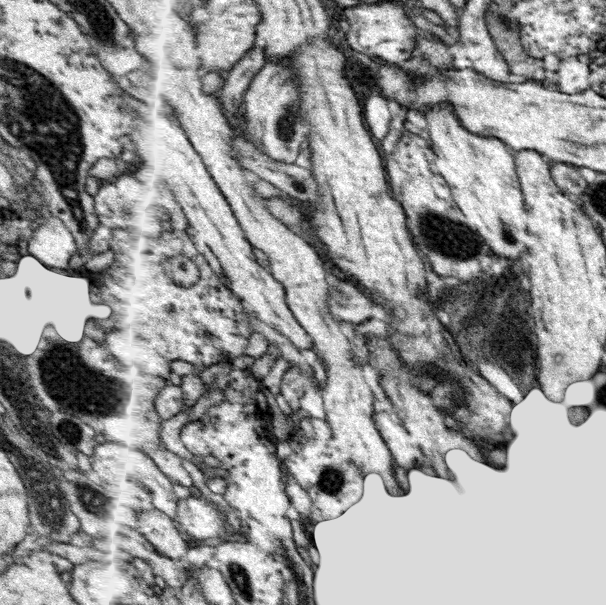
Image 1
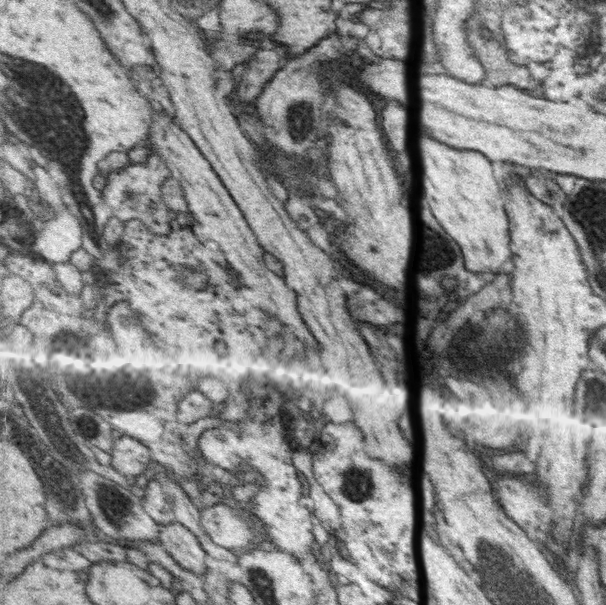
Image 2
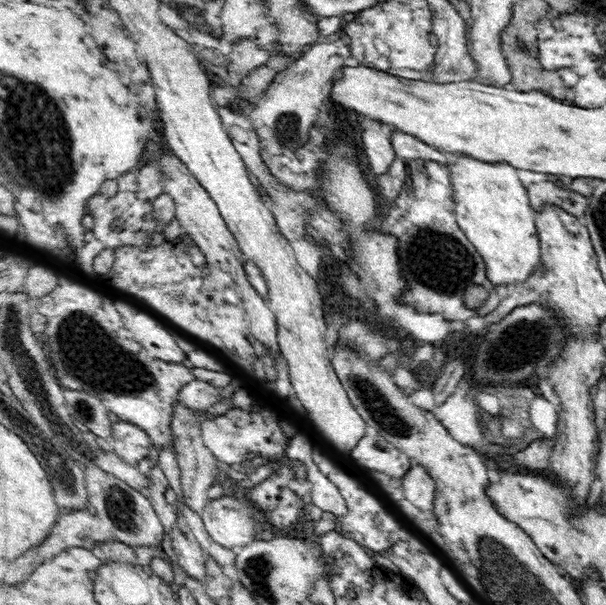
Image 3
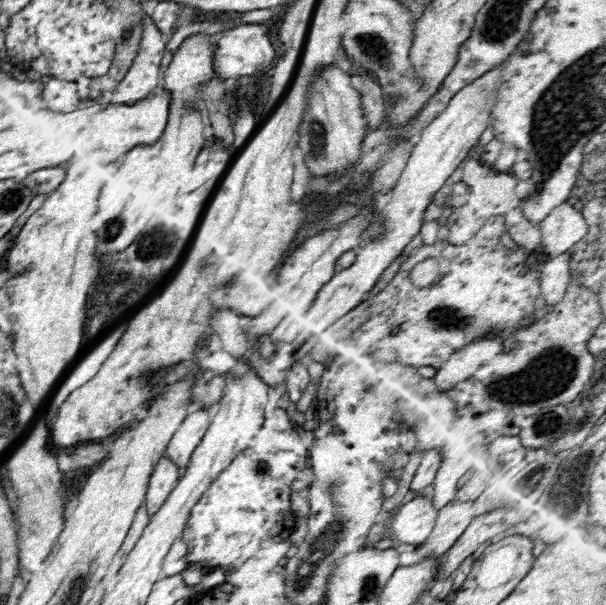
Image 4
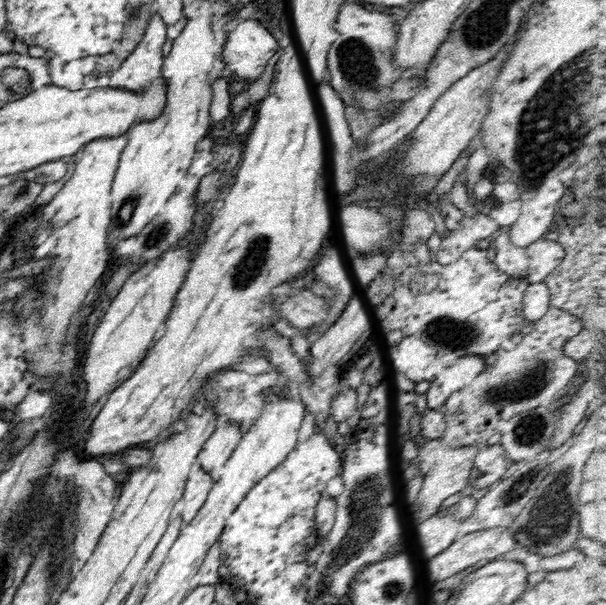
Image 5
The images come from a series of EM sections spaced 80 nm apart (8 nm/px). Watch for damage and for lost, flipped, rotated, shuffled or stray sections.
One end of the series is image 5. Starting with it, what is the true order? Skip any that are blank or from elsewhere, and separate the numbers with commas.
5, 4, 1, 2, 3

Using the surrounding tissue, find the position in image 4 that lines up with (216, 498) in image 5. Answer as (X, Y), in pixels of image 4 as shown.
(190, 486)

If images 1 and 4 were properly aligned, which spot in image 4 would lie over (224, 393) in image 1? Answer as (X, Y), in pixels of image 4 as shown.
(359, 386)

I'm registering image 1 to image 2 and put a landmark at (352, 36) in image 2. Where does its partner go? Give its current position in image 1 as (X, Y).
(339, 32)

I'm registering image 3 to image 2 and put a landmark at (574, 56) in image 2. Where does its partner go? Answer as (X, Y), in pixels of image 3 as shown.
(593, 61)

